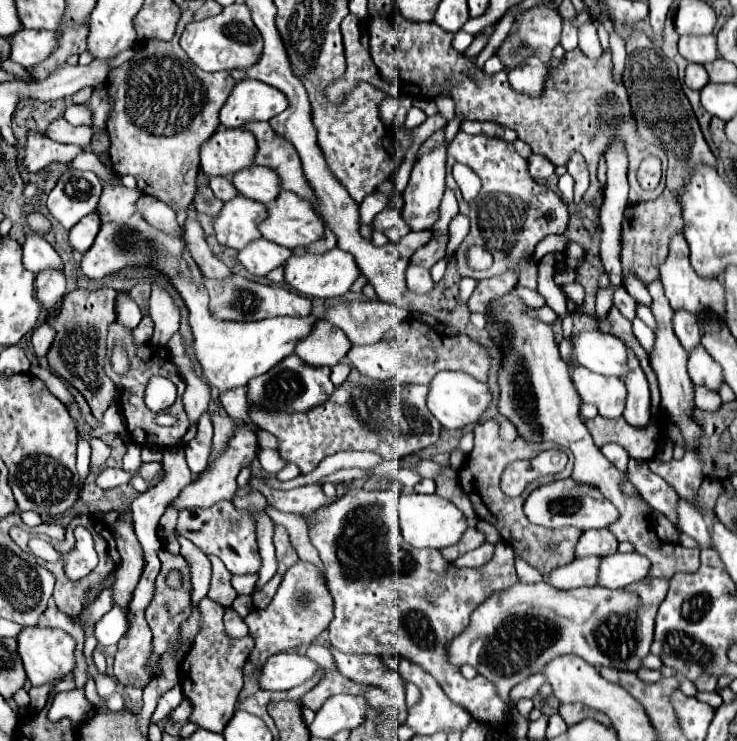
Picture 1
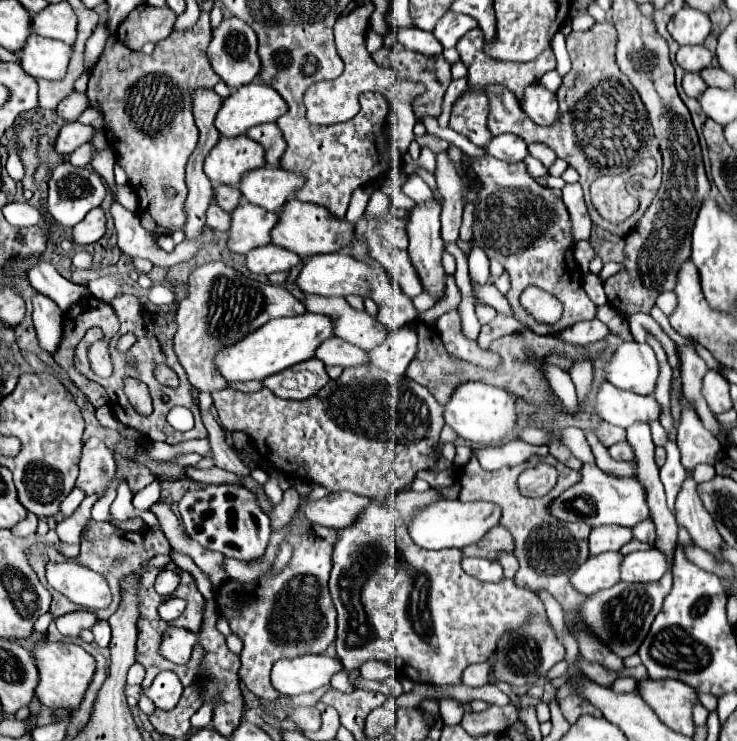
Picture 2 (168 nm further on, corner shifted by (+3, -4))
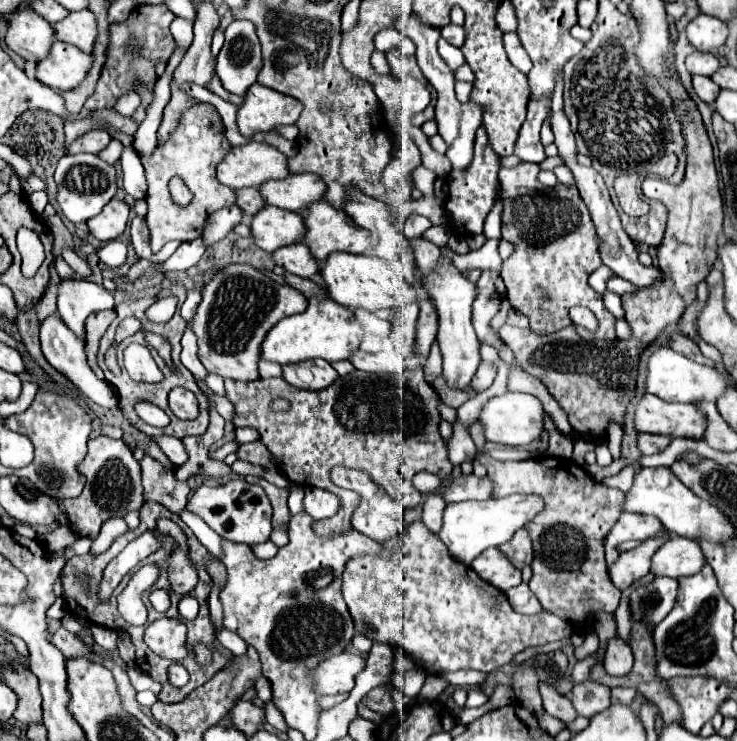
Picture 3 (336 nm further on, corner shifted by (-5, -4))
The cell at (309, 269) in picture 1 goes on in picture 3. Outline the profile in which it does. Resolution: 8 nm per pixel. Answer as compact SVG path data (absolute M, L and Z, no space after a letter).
M333 252L319 268L319 276L323 280L323 286L327 288L329 296L355 310L355 308L365 308L369 312L375 312L379 308L399 308L407 302L417 302L417 292L405 282L397 280L397 274L389 270L389 266L371 256L361 256L361 254L347 254L347 252Z

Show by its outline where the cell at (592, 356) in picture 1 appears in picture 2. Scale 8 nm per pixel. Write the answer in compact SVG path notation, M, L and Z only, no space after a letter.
M623 342L605 366L607 380L621 390L653 394L659 378L659 360L649 344Z

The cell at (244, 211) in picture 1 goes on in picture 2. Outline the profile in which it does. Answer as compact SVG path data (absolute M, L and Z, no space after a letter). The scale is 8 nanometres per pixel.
M243 202L231 214L229 228L229 250L237 254L247 254L253 248L265 246L271 242L271 230L275 228L279 216L267 212L261 206Z

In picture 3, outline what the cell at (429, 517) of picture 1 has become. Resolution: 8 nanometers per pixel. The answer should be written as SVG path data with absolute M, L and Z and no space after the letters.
M513 494L507 498L489 498L483 502L469 500L447 504L443 512L443 526L439 530L439 538L455 560L471 564L483 550L491 546L501 546L507 540L511 540L513 532L523 528L535 514L541 512L541 508L543 508L541 498L521 494Z

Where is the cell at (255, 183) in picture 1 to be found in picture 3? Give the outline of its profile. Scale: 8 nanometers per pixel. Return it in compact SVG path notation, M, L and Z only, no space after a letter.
M289 174L283 180L267 180L259 186L261 198L269 206L301 212L325 194L325 182L317 174Z

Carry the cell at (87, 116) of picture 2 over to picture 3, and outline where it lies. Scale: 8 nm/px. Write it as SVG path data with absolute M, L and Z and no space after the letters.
M129 92L127 96L123 96L123 98L117 100L117 104L113 106L113 110L117 110L123 116L131 116L139 104L141 104L141 98L135 92Z

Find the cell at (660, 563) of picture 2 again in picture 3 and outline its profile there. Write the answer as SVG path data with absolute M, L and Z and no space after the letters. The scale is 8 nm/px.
M673 538L667 540L651 558L651 572L655 576L681 578L699 572L705 564L703 552L695 540Z

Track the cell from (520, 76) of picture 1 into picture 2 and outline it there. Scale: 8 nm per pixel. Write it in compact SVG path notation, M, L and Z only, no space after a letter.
M531 84L525 90L525 100L523 100L521 108L539 126L551 126L557 118L557 98L555 98L555 94L541 88L539 84Z

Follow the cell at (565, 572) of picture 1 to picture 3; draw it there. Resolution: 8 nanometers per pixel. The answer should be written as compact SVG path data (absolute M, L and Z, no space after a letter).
M645 540L637 548L623 552L607 570L611 582L619 590L627 590L635 580L643 578L649 572L649 562L655 550L665 540Z

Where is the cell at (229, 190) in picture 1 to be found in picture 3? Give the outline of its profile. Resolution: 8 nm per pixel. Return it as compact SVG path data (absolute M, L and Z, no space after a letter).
M241 188L241 190L235 190L235 194L237 194L237 202L235 204L247 216L253 216L259 208L265 206L265 202L263 202L263 198L261 198L257 188Z

